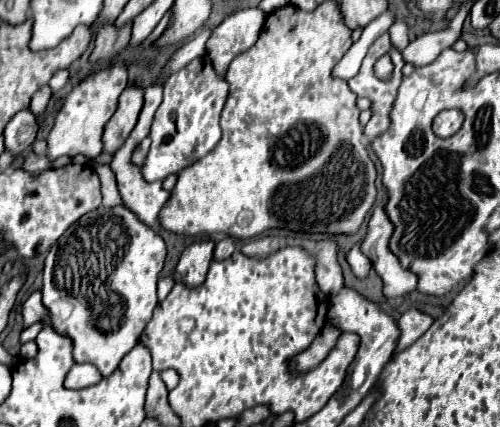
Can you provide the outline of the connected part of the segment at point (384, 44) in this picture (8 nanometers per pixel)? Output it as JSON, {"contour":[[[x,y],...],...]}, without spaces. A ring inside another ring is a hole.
{"contour":[[[386,32],[371,44],[367,56],[363,58],[363,64],[361,64],[359,74],[357,74],[353,80],[349,80],[349,88],[351,88],[357,96],[367,96],[367,98],[373,102],[373,106],[371,106],[373,116],[371,116],[371,122],[367,124],[367,128],[365,128],[365,136],[367,136],[369,140],[373,140],[375,136],[379,136],[381,132],[385,132],[385,130],[389,128],[389,110],[391,110],[393,100],[395,100],[395,96],[397,96],[397,88],[399,88],[399,84],[401,84],[401,68],[403,68],[401,52],[394,46],[391,46],[389,32]],[[383,54],[389,54],[391,62],[393,62],[393,66],[395,66],[395,68],[393,68],[393,74],[391,74],[389,80],[379,80],[379,78],[375,76],[375,72],[373,72],[373,66],[375,66],[377,58],[381,58]]]}

